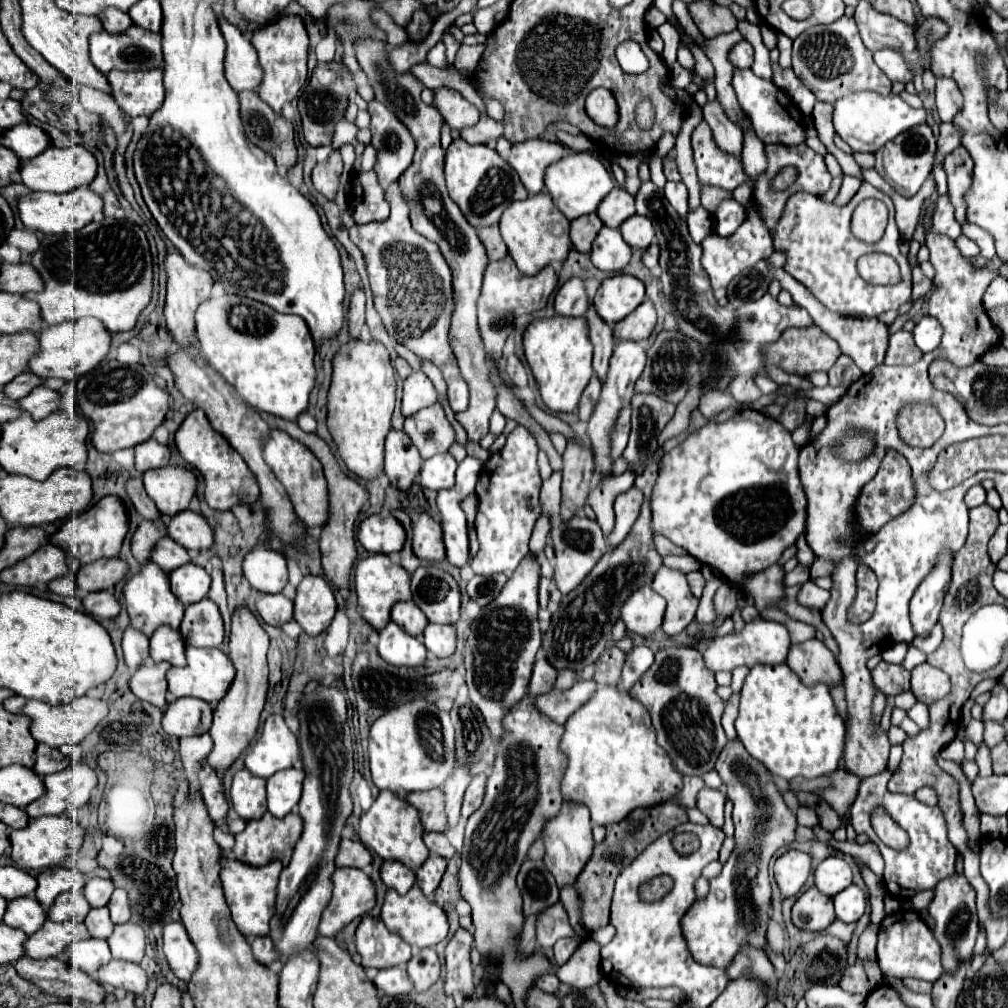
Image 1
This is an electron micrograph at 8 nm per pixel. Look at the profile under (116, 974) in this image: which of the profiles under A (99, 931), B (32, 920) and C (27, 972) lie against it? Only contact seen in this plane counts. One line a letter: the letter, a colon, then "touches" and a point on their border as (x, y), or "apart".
A: apart
B: apart
C: touches (99, 981)

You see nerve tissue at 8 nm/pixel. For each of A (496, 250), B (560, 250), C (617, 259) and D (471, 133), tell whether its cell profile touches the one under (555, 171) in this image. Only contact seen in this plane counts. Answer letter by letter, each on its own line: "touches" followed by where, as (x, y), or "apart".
A: apart
B: touches (556, 206)
C: apart
D: apart

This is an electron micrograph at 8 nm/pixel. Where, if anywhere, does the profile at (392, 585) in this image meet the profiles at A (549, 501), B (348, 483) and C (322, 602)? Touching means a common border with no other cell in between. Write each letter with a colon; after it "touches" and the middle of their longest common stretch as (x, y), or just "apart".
A: apart
B: touches (353, 567)
C: apart

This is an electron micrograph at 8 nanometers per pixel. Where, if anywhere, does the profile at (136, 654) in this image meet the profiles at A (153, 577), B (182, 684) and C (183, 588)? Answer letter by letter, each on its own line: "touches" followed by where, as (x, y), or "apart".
A: touches (139, 631)
B: apart
C: apart

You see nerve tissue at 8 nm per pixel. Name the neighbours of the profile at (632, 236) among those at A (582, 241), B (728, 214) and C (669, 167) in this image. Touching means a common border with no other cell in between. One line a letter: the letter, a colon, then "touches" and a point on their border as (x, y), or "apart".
A: apart
B: apart
C: apart

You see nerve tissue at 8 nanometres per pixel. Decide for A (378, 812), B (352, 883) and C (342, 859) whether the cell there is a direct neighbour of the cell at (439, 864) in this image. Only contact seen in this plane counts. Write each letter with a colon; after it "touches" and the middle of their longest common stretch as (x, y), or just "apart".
A: touches (423, 863)
B: apart
C: apart

